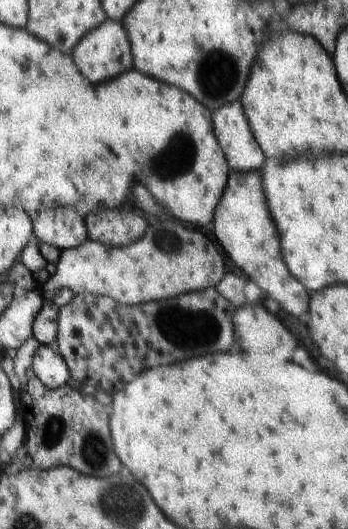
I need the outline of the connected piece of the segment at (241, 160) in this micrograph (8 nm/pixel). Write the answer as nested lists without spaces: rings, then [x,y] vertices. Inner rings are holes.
[[[241,100],[212,110],[215,139],[231,170],[260,171],[266,157],[249,129]]]

